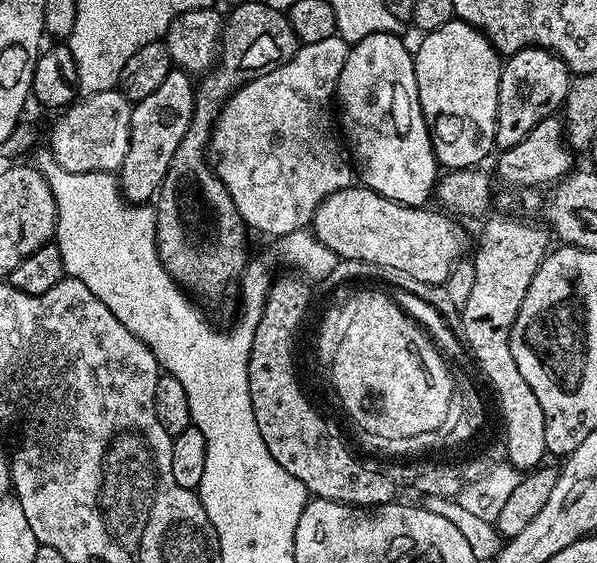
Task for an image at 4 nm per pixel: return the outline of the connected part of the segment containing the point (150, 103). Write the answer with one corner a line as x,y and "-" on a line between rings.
173,70
165,74
165,82
149,98
138,101
131,109
129,152
117,179
123,197
132,204
147,204
163,185
169,162
173,162
173,154
177,154
177,146
181,146
181,138
185,138
185,130
189,130
193,118
196,85
191,80
188,73

